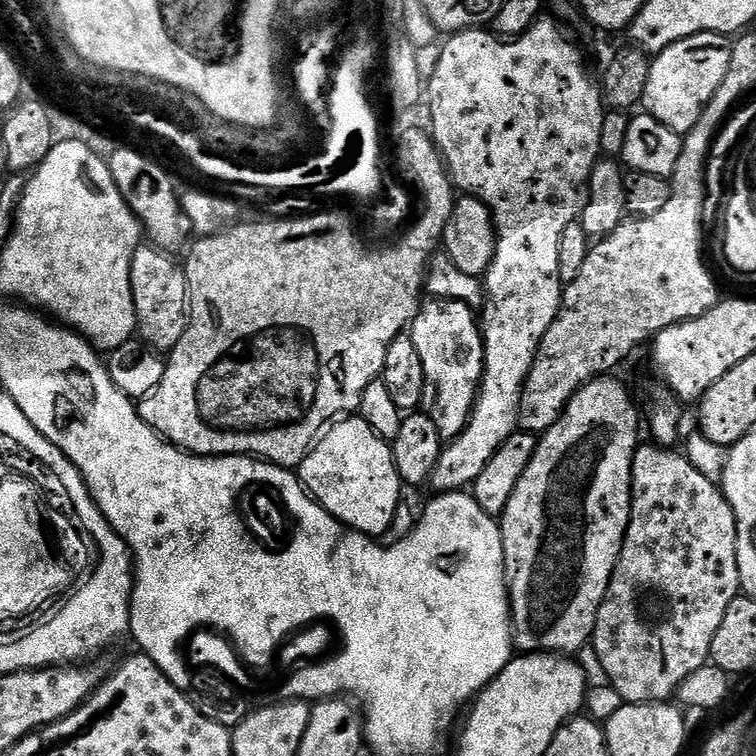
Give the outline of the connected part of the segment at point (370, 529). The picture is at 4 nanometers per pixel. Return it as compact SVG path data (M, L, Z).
M356 414L337 419L313 443L299 466L298 475L308 495L317 500L332 517L342 521L347 528L352 528L355 532L363 532L365 536L373 538L383 537L386 526L390 526L390 518L394 518L394 510L402 498L400 492L402 481L392 457L391 443L384 440Z

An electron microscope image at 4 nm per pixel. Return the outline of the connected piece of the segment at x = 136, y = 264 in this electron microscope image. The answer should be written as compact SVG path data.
M144 242L134 250L134 258L130 262L130 286L136 311L136 331L143 343L161 354L171 353L172 349L178 346L186 323L180 316L180 304L188 304L188 283L183 263L179 259L176 261L172 256L175 255L171 251Z

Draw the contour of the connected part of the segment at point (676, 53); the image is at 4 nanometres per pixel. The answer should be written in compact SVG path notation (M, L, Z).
M699 32L655 53L650 63L650 78L646 78L643 111L675 132L686 134L694 130L698 118L702 118L702 110L714 98L714 90L722 86L726 70L730 70L732 45L733 41L725 33Z

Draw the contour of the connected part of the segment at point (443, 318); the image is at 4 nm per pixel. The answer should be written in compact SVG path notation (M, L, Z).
M428 298L420 305L410 325L410 335L414 346L418 346L418 354L422 354L422 370L426 374L424 383L423 415L434 422L438 428L441 441L453 440L466 426L476 404L476 393L480 391L480 379L484 376L484 337L477 313L457 300L438 300Z

